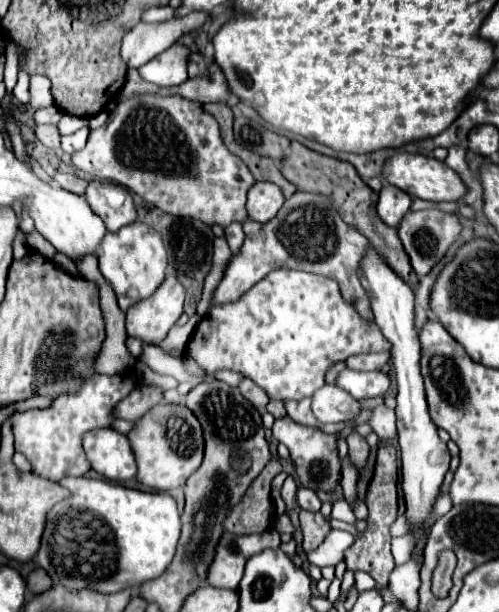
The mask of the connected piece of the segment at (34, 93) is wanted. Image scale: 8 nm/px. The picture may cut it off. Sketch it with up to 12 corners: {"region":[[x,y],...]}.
{"region":[[34,75],[30,79],[32,109],[52,107],[48,77]]}

